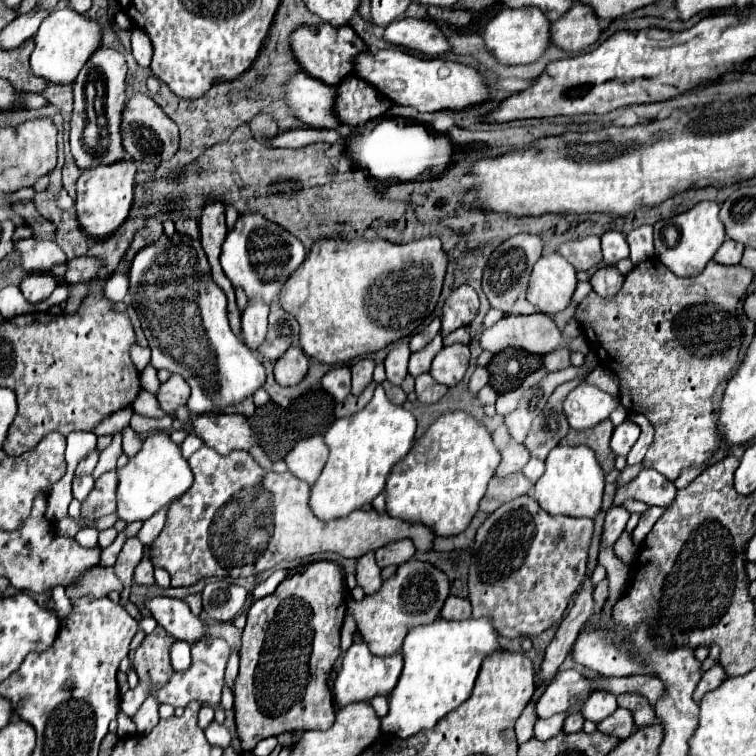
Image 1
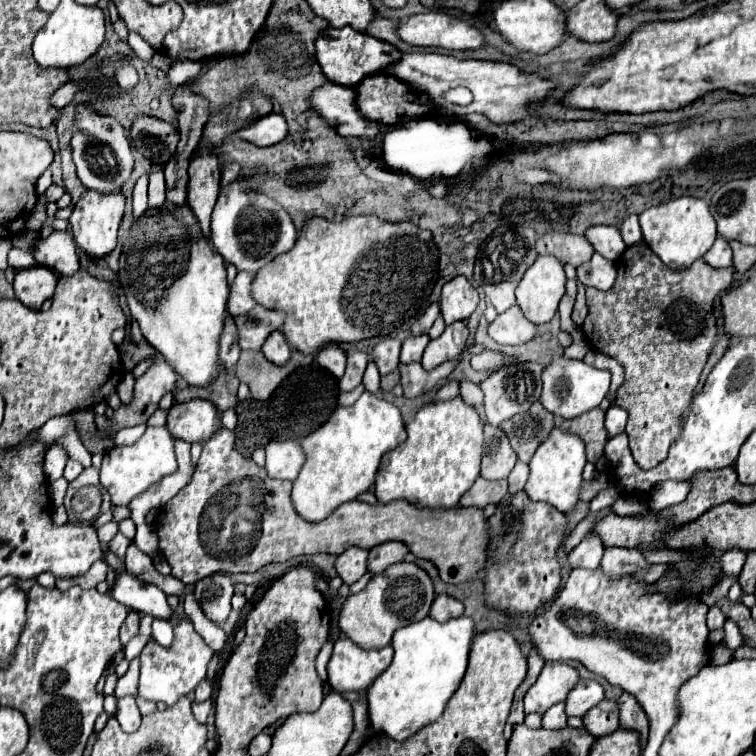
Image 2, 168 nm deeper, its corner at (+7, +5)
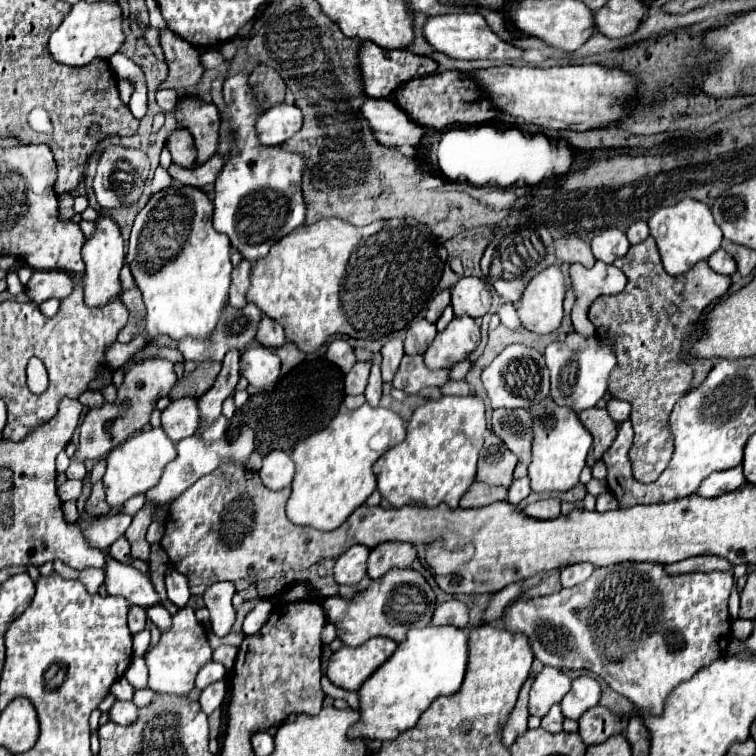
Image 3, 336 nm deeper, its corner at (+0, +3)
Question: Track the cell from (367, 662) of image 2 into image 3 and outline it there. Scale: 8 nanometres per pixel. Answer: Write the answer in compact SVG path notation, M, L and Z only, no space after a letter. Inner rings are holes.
M374 636L356 648L342 646L330 656L326 676L344 690L358 690L362 682L392 656L396 646L394 640L382 636Z

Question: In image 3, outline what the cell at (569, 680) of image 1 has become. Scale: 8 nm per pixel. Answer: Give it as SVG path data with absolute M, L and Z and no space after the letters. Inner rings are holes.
M544 666L534 674L534 682L528 694L528 710L532 716L544 716L552 704L558 704L570 690L572 680L554 666Z

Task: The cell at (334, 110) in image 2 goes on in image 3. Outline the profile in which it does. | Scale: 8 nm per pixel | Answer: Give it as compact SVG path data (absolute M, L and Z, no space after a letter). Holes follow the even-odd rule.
M368 98L362 106L362 114L376 132L376 140L384 146L418 146L426 138L426 128L414 126L390 98Z

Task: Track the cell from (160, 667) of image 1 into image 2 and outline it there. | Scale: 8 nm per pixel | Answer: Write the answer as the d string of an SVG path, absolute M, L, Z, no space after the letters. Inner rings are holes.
M131 610L127 620L125 620L125 624L121 626L121 644L125 646L137 634L139 634L139 614L135 610Z

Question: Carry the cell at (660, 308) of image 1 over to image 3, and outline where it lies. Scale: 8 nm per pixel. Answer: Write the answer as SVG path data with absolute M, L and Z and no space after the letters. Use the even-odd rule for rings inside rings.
M652 236L630 246L626 256L618 258L614 266L626 274L628 284L616 296L598 298L590 306L588 318L596 330L604 330L602 338L608 338L618 356L618 364L610 374L608 392L632 404L632 474L638 482L650 484L658 480L672 458L672 438L666 422L674 404L690 390L692 382L692 366L680 358L680 334L688 336L694 332L706 306L726 294L730 278L714 272L706 262L698 262L682 276L668 276Z

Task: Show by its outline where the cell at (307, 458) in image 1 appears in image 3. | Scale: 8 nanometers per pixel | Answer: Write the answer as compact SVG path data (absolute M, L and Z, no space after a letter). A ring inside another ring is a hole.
M272 450L264 456L262 468L258 470L264 486L270 490L282 490L292 484L294 478L294 462L284 450Z

